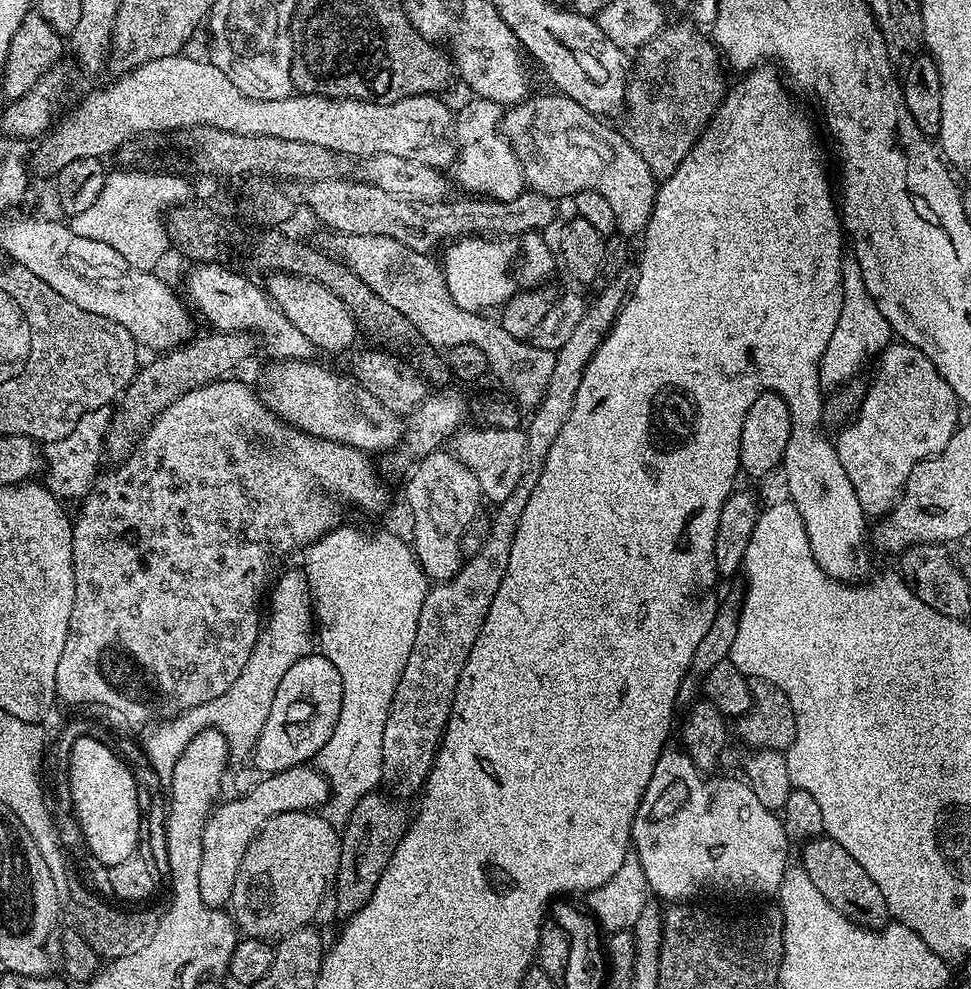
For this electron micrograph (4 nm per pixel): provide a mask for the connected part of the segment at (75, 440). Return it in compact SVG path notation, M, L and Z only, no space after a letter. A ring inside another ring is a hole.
M110 406L88 411L76 423L76 430L72 431L70 436L45 444L43 447L44 468L46 472L48 470L48 478L45 478L44 484L57 499L64 502L74 498L82 500L96 484L100 474L100 469L98 470L100 456L103 457L104 454L104 445L112 424L112 414L113 409Z

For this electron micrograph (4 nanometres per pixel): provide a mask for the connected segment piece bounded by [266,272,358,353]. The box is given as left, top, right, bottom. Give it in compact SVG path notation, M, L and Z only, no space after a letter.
M286 272L277 273L277 276L270 278L272 279L266 283L269 299L277 308L283 310L286 318L306 335L315 349L343 353L355 345L353 342L358 338L358 329L348 328L348 320L353 316L348 310L348 305L333 291L327 290L321 283L306 279L305 276L290 275Z

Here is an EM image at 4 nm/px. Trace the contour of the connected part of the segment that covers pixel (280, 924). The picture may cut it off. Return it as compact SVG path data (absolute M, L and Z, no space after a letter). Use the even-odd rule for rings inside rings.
M312 810L283 812L270 818L254 842L250 842L246 858L240 860L238 878L234 878L230 912L237 929L244 936L276 942L294 930L309 927L315 921L318 906L336 883L336 871L340 865L340 837L337 825L331 824L327 816Z

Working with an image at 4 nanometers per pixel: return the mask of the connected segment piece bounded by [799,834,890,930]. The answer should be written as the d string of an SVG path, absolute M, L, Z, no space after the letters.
M827 834L813 836L803 845L804 853L801 854L799 863L806 870L810 882L818 886L818 894L838 910L848 920L853 920L862 928L879 930L889 923L890 913L886 906L886 898L882 898L882 890L874 886L874 878L854 862L854 858L838 842L834 842Z

